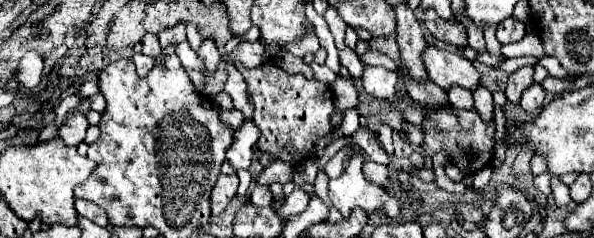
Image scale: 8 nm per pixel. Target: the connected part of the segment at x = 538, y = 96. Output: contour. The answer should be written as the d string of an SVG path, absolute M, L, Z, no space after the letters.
M534 83L530 89L526 89L526 93L522 95L522 99L520 99L520 105L522 105L522 109L524 111L528 111L528 113L534 113L536 109L540 109L542 107L542 101L544 101L544 89L538 85L538 83Z

